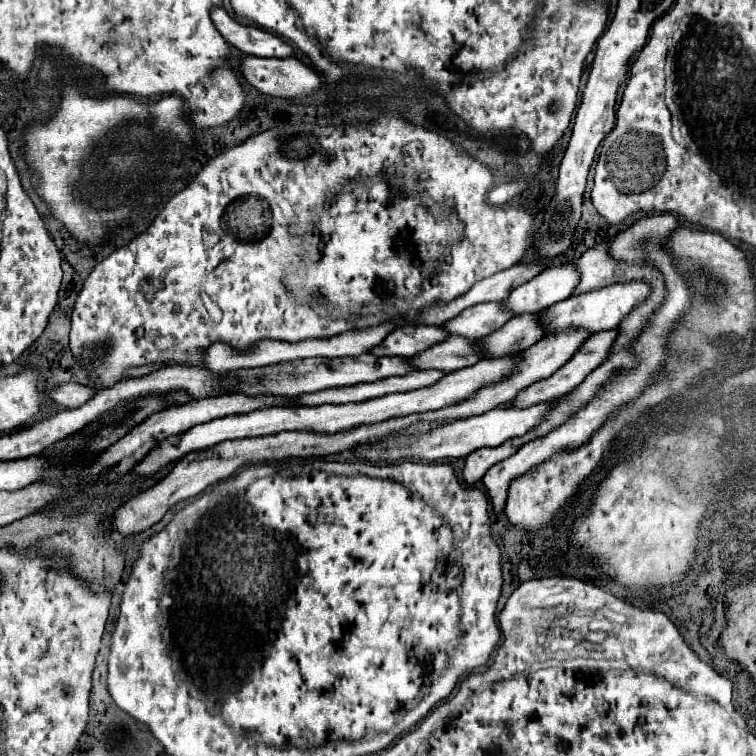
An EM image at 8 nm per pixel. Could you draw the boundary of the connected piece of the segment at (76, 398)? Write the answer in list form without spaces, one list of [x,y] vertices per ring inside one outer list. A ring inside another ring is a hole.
[[[65,382],[65,384],[57,384],[53,388],[45,388],[45,394],[55,400],[57,404],[61,404],[63,408],[77,408],[81,404],[85,404],[85,400],[95,396],[95,388],[91,386],[81,386],[75,382]]]

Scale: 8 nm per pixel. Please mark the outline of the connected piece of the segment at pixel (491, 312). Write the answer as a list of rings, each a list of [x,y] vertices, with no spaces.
[[[483,302],[461,312],[453,320],[445,322],[443,328],[449,334],[457,334],[465,338],[485,338],[493,334],[497,328],[501,328],[507,320],[511,320],[511,316],[501,308],[501,304]]]

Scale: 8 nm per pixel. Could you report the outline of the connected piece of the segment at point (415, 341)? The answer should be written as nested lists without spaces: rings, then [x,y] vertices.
[[[399,326],[381,344],[373,346],[369,352],[375,356],[401,356],[411,358],[417,352],[445,340],[449,334],[441,326]]]

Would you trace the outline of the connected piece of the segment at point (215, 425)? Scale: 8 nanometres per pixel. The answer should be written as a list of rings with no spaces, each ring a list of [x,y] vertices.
[[[513,354],[511,356],[503,356],[501,360],[479,360],[477,364],[469,366],[469,368],[461,368],[457,372],[449,372],[445,374],[441,380],[437,380],[431,386],[425,388],[417,388],[411,392],[397,392],[397,394],[387,394],[381,398],[373,398],[373,400],[365,400],[365,402],[355,402],[355,404],[323,404],[317,408],[305,408],[305,406],[275,406],[275,408],[261,408],[261,410],[253,410],[247,414],[233,414],[233,416],[223,416],[205,424],[197,424],[193,426],[189,432],[183,432],[179,436],[169,436],[165,440],[161,440],[153,452],[149,452],[141,462],[137,462],[133,466],[133,474],[137,476],[153,476],[159,470],[163,470],[165,466],[181,460],[185,454],[195,452],[195,450],[205,450],[211,448],[213,444],[225,442],[225,440],[235,440],[235,438],[251,438],[251,436],[267,436],[267,434],[279,434],[283,430],[305,430],[305,428],[313,428],[315,432],[339,432],[345,428],[353,428],[357,424],[375,424],[381,420],[389,420],[393,416],[407,416],[413,412],[427,412],[427,410],[437,410],[437,408],[445,408],[449,404],[455,404],[457,400],[469,398],[473,396],[473,392],[477,392],[477,388],[481,388],[483,384],[491,384],[501,380],[503,376],[507,376],[515,366]]]

